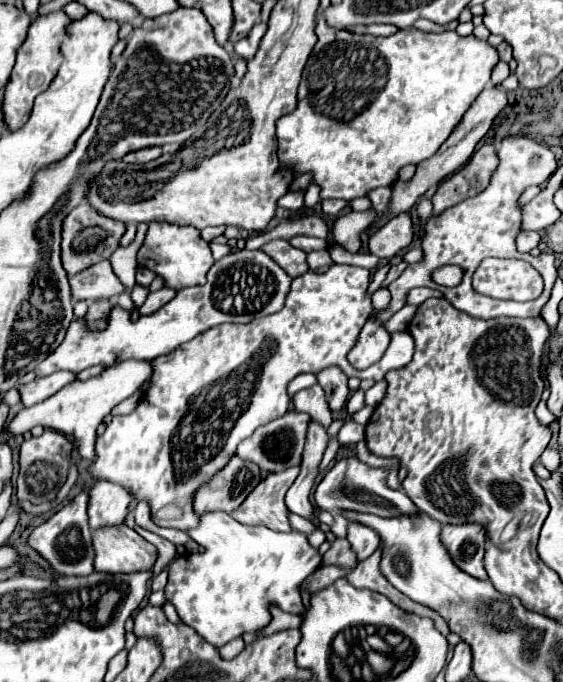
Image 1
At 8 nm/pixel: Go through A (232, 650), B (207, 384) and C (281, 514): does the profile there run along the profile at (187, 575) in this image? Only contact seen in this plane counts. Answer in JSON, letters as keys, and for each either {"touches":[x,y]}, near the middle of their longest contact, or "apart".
{"A":{"touches":[230,640]},"B":{"touches":[195,525]},"C":{"touches":[258,525]}}

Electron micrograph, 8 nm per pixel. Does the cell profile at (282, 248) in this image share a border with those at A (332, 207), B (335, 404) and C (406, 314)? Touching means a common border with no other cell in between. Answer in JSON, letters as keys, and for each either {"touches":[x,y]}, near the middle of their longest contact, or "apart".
{"A":"apart","B":"apart","C":"apart"}

